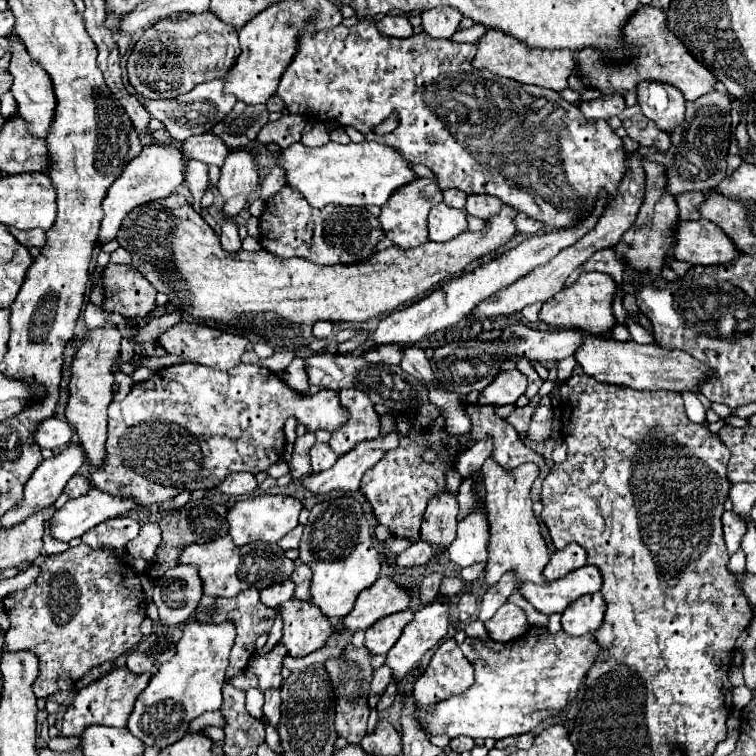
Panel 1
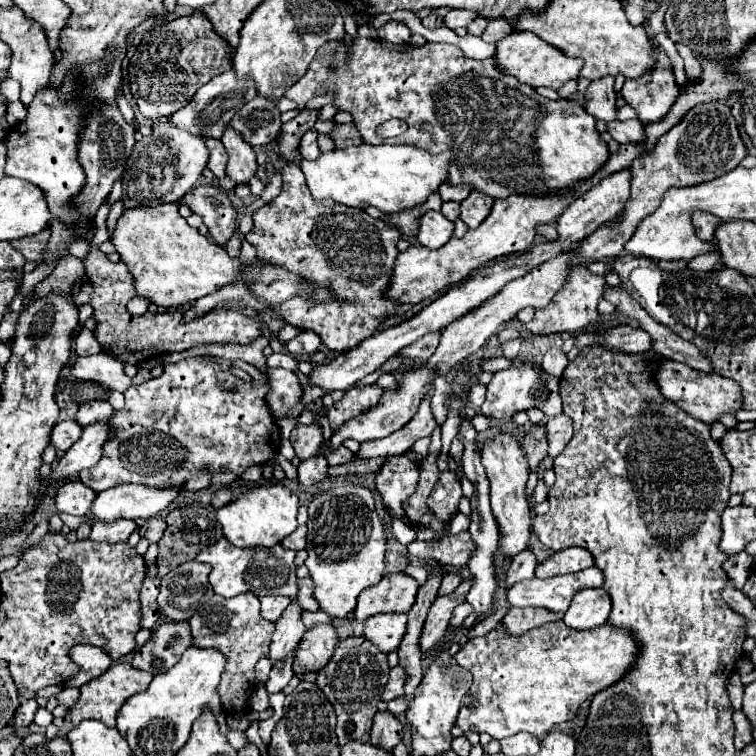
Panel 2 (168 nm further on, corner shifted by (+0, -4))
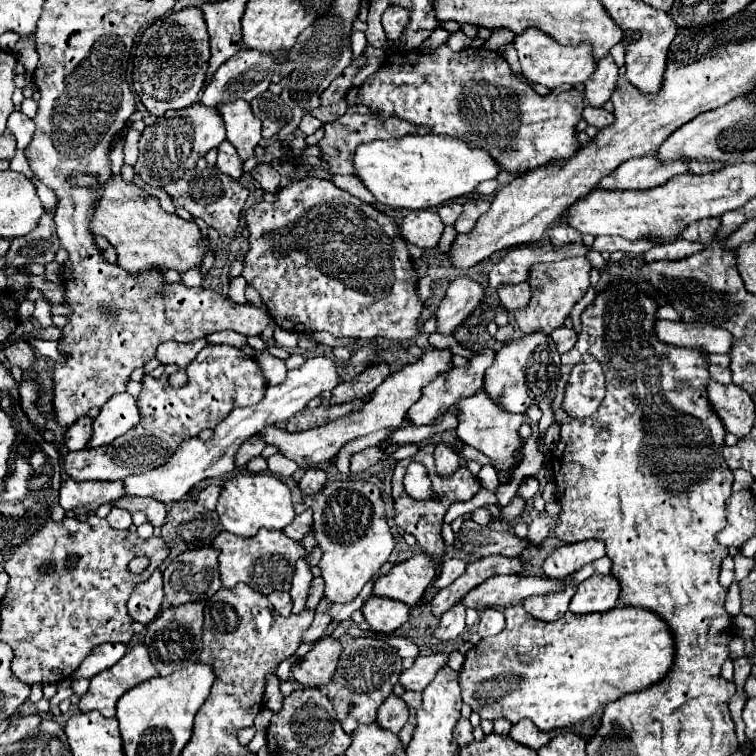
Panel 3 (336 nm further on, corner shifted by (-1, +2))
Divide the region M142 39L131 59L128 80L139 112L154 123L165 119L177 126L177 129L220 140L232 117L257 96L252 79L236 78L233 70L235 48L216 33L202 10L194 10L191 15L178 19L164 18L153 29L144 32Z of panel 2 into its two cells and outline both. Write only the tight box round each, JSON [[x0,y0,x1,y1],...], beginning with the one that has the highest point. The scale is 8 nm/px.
[[128,10,235,123],[164,70,256,140]]

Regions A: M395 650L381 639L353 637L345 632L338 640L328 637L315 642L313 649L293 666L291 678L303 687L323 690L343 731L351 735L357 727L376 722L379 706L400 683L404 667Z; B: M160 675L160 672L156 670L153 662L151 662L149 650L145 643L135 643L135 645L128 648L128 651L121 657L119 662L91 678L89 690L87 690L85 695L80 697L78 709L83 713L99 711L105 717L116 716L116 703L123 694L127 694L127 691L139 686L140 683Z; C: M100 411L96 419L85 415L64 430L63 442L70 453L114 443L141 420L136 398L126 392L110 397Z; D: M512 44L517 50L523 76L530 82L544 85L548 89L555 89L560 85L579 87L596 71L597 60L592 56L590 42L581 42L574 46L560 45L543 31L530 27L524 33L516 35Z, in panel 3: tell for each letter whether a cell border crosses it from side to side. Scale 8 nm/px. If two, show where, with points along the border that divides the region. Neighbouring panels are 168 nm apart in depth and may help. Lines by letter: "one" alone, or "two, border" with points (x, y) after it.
A: two, border (338, 639), (341, 645), (341, 652), (337, 666), (334, 674), (323, 689)
B: one
C: two, border (94, 420), (91, 436), (86, 444), (87, 448)
D: one

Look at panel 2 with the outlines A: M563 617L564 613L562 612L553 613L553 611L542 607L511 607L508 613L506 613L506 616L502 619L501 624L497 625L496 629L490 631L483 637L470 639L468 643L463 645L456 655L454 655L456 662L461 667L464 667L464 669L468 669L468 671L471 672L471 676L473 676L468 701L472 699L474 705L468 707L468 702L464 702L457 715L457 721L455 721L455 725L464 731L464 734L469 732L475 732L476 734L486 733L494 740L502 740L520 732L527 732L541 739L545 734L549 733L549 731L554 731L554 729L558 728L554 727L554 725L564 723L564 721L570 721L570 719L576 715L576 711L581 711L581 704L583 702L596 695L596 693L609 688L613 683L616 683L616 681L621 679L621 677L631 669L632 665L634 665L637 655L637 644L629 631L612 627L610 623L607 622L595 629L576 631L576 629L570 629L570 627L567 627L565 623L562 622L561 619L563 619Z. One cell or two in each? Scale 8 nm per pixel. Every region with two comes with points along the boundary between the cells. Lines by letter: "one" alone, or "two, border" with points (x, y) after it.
A: two, border (560, 620), (546, 622), (518, 635), (510, 635), (502, 627), (501, 623)

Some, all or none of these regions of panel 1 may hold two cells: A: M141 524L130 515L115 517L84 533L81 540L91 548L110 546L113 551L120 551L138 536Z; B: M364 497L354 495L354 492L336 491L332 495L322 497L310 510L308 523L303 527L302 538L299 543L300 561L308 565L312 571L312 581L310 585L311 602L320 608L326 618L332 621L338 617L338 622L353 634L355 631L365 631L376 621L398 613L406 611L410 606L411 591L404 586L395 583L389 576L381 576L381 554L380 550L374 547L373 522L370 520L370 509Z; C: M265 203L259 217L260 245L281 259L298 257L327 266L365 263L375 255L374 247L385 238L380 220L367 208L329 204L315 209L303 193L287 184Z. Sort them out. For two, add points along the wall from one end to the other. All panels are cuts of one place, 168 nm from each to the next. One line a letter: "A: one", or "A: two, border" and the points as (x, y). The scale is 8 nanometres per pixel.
A: one
B: two, border (380, 575), (357, 595), (352, 608), (342, 618), (341, 622)
C: one

